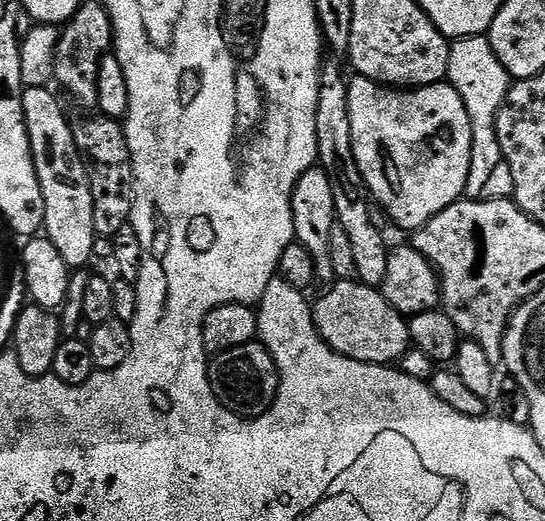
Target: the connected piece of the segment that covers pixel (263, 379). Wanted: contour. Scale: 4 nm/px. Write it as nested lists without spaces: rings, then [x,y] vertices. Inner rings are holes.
[[[259,340],[215,355],[208,363],[208,379],[216,399],[239,418],[261,418],[271,408],[276,389],[280,387],[276,361],[267,346]]]

